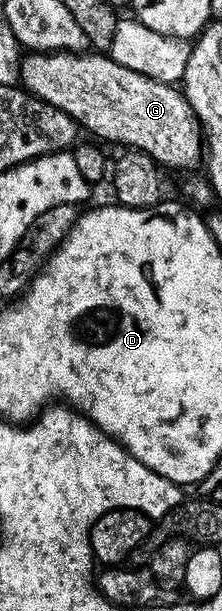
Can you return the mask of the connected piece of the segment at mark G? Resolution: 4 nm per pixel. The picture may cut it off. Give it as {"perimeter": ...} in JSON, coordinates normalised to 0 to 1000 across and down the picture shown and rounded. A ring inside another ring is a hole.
{"perimeter":[[[311,85],[131,88],[95,105],[95,137],[144,159],[189,164],[203,170],[230,170],[243,177],[270,177],[320,190],[342,205],[374,208],[378,203],[401,214],[432,216],[410,219],[450,231],[505,229],[518,236],[572,236],[554,239],[685,255],[698,267],[739,277],[878,275],[910,255],[919,260],[923,223],[905,214],[905,201],[820,149],[788,137],[734,137],[653,121],[617,121],[617,115],[545,108],[500,97],[495,90]]]}

